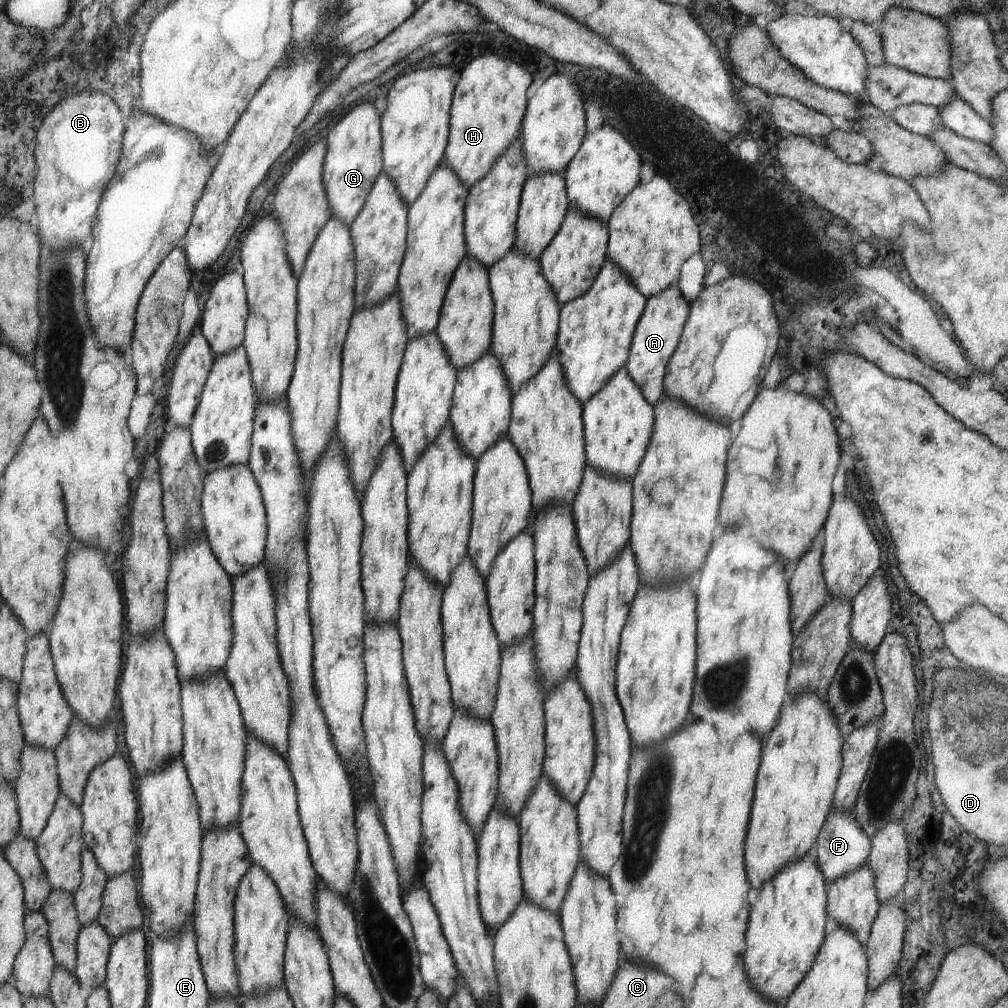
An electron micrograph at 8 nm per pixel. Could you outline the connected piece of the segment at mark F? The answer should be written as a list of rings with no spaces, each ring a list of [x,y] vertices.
[[[830,807],[821,828],[819,829],[816,841],[814,842],[812,857],[818,866],[826,886],[838,878],[857,870],[866,864],[866,858],[870,851],[870,840],[862,833],[856,824],[855,817],[851,813],[840,813]]]

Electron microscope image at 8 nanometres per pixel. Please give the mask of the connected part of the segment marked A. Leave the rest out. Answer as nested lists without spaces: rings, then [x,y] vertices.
[[[680,286],[664,290],[654,297],[648,298],[648,303],[634,332],[634,342],[630,350],[630,360],[626,364],[627,372],[642,390],[645,398],[656,407],[666,394],[665,377],[671,357],[674,356],[682,340],[686,322],[690,317],[690,302],[683,296]]]

